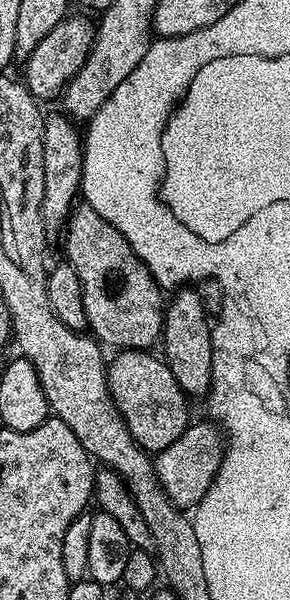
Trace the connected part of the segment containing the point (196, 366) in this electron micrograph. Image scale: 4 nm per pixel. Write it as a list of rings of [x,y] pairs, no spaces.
[[[181,287],[173,291],[171,296],[164,309],[162,359],[188,398],[207,397],[208,389],[212,386],[212,324],[208,311],[204,309],[204,300],[195,287]]]

